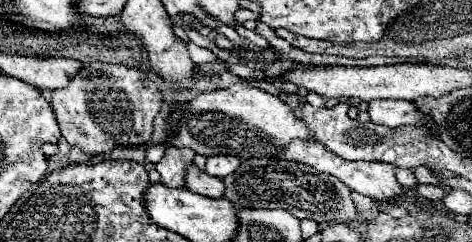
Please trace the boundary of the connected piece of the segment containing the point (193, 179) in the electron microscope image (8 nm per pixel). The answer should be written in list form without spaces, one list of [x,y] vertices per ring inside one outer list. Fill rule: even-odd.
[[[195,166],[189,168],[185,180],[187,180],[187,188],[201,194],[201,196],[207,196],[207,198],[221,198],[223,196],[221,178],[211,178],[207,172],[199,172]]]

